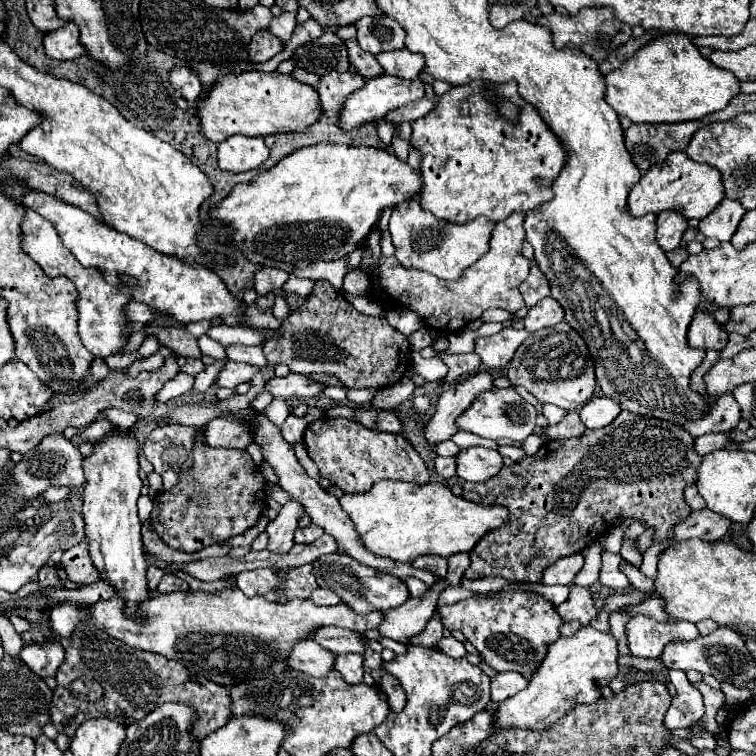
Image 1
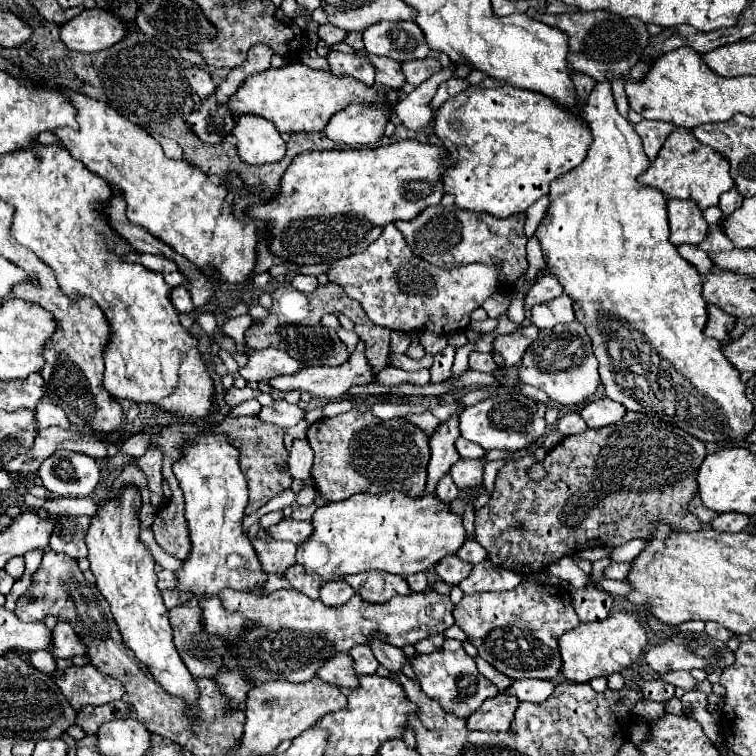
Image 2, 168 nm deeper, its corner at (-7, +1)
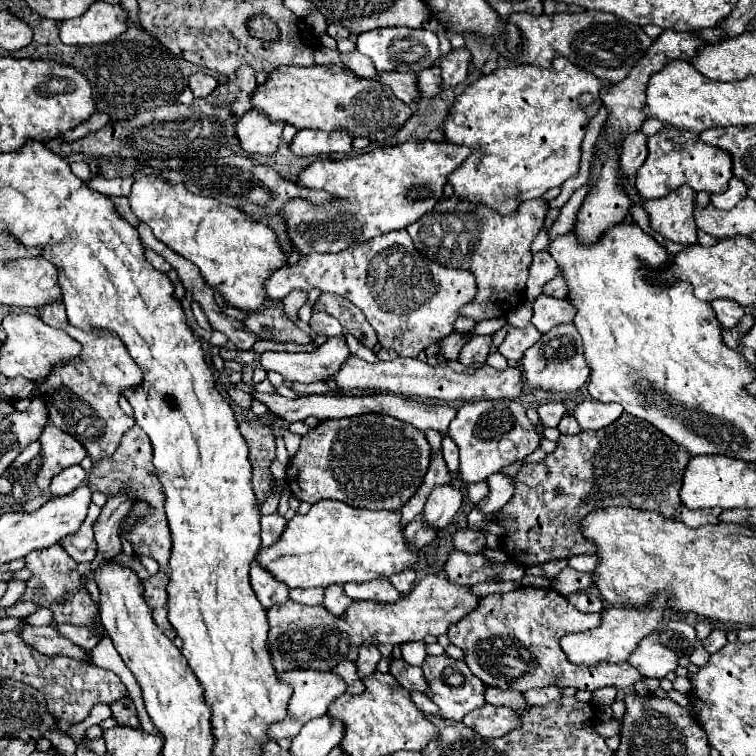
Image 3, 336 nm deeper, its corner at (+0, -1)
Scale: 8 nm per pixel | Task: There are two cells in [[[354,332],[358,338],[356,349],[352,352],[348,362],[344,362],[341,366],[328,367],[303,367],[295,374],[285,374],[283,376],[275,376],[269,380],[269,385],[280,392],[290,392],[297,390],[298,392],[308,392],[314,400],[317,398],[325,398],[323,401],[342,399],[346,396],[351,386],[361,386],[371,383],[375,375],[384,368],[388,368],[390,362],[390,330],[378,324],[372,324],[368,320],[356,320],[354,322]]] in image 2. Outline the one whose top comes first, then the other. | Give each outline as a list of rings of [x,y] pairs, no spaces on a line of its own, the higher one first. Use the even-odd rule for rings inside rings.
[[[356,320],[354,332],[359,341],[364,343],[364,355],[370,365],[370,370],[375,375],[384,368],[388,368],[390,362],[390,330],[378,324],[372,324],[368,320]]]
[[[359,341],[348,362],[344,362],[344,364],[341,364],[341,366],[303,367],[295,374],[285,374],[283,376],[275,376],[274,378],[271,378],[271,380],[268,381],[269,385],[272,386],[272,388],[284,393],[290,392],[291,390],[308,392],[308,394],[310,394],[314,400],[317,400],[317,398],[325,398],[323,400],[324,402],[342,399],[344,396],[346,396],[346,393],[351,386],[369,384],[375,377],[375,374],[370,370],[370,365],[368,365],[364,351],[364,343]]]

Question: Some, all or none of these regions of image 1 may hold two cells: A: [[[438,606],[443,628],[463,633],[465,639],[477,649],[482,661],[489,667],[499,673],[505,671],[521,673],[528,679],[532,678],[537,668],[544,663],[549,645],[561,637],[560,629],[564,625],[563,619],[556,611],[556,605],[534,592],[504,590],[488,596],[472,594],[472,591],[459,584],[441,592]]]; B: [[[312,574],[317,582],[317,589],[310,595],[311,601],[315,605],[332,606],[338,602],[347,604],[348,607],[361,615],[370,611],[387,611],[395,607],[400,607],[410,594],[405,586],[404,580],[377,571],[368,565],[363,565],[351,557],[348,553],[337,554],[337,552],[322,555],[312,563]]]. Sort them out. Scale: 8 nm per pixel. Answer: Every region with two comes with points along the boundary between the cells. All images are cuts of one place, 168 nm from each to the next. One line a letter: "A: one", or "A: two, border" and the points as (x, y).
A: two, border (472, 595), (451, 604), (439, 606)
B: two, border (317, 586), (330, 588), (341, 601)

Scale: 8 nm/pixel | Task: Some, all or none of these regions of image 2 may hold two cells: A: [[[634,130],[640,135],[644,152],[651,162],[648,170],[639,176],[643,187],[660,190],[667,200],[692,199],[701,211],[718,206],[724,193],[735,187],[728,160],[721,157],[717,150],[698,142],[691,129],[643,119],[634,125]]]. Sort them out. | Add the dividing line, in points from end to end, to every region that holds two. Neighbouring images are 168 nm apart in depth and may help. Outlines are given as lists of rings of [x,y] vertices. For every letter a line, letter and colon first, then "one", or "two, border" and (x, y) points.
A: two, border (678, 128), (666, 138), (651, 163)

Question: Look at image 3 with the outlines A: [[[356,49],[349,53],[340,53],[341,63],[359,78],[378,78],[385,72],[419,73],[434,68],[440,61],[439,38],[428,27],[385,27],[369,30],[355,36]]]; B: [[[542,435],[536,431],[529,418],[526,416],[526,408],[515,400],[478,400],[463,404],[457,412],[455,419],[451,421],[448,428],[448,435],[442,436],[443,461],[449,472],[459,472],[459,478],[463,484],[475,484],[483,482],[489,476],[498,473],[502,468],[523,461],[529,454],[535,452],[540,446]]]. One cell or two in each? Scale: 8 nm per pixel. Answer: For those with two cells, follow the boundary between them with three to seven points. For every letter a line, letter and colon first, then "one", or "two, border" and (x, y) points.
A: two, border (355, 49), (370, 59), (373, 68), (378, 73)
B: two, border (447, 435), (458, 448), (458, 470)

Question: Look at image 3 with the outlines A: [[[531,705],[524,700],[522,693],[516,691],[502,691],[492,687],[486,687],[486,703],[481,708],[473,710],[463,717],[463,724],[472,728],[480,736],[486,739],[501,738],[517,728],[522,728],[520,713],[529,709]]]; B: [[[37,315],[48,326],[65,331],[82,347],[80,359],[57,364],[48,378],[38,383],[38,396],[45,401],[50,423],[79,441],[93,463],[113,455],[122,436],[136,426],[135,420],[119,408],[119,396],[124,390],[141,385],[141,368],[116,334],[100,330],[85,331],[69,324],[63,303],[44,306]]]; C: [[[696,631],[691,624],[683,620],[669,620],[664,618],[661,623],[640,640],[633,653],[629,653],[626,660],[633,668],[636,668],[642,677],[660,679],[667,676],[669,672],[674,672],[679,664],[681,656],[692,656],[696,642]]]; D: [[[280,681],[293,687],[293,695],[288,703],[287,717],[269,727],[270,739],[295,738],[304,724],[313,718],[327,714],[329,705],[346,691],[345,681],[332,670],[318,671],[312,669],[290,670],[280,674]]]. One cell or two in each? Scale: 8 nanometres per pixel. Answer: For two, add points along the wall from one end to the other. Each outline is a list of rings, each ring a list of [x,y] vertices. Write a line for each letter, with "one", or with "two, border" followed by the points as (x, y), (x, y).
A: two, border (486, 703), (505, 705), (519, 714)
B: one
C: one
D: one

